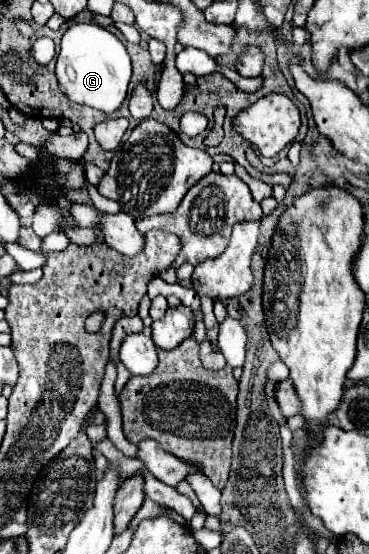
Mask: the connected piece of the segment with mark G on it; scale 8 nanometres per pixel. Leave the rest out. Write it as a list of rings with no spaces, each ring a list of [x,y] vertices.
[[[74,23],[62,37],[60,55],[56,61],[56,75],[62,85],[62,91],[72,101],[90,105],[110,115],[122,105],[128,93],[132,65],[126,47],[114,33],[100,25]]]

